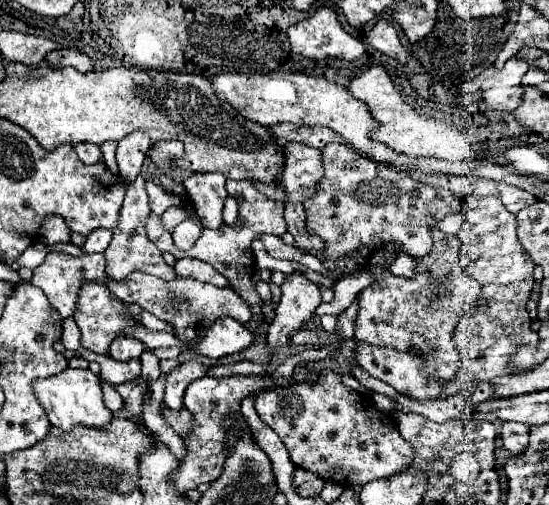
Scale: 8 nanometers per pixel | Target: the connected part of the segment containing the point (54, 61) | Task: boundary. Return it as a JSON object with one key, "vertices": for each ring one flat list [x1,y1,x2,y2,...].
{"vertices":[[58,49,58,51,52,51,52,53,46,55,46,61,52,67,74,67,80,73,88,73,88,71,94,69,92,59,88,55,84,55,82,51,76,51,76,49]]}

